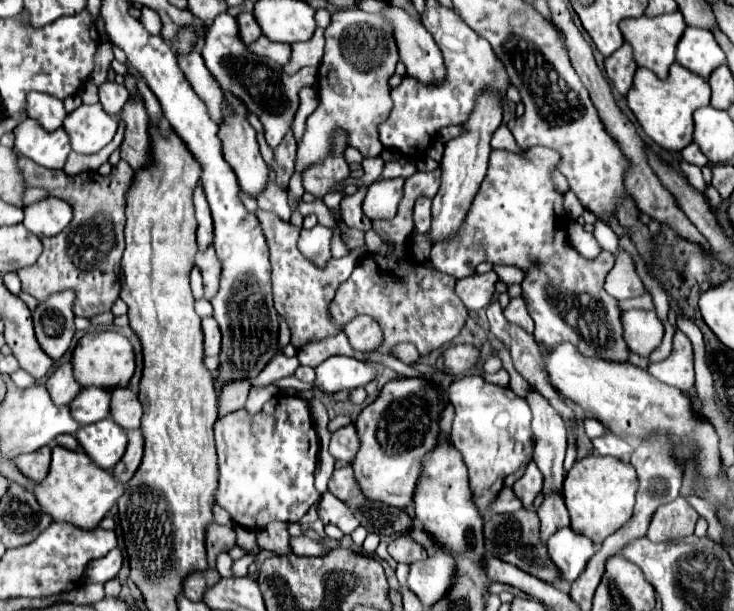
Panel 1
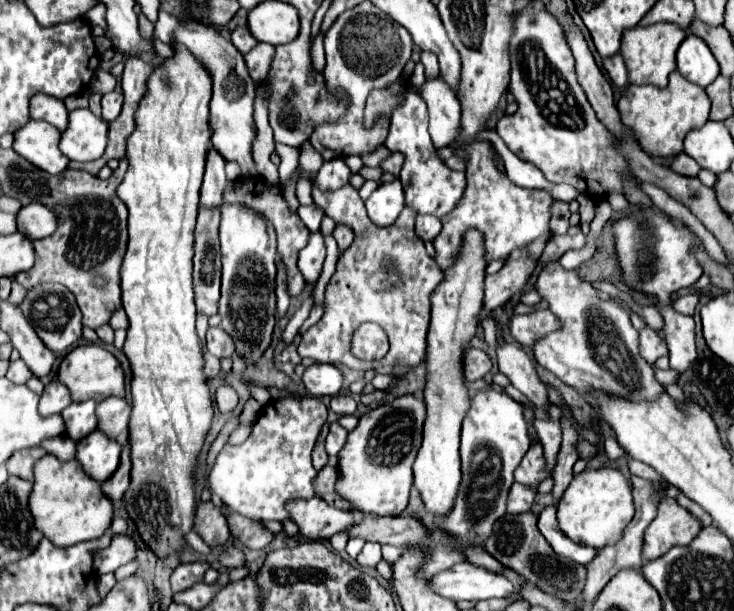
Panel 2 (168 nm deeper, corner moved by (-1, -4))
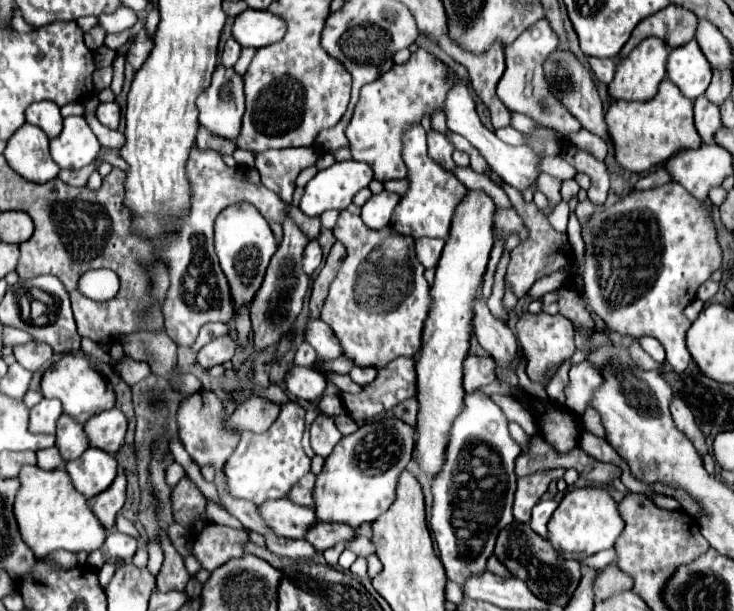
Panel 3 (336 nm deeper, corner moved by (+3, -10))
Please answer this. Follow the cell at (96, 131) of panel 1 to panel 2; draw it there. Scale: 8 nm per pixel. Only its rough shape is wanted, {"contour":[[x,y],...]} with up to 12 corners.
{"contour":[[88,108],[70,112],[60,150],[76,162],[96,160],[108,122]]}

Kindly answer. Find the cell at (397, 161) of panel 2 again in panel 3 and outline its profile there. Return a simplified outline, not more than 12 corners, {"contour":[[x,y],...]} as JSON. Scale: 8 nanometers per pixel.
{"contour":[[418,48],[364,86],[346,130],[380,182],[406,178],[402,136],[444,110],[456,74]]}

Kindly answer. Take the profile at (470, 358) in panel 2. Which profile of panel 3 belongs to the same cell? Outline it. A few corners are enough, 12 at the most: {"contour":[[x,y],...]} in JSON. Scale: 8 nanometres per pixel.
{"contour":[[492,356],[464,360],[464,390],[478,390],[496,380]]}

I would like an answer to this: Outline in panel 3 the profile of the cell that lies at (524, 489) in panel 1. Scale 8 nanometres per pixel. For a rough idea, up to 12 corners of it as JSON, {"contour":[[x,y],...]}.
{"contour":[[508,424],[512,438],[520,442],[522,450],[528,448],[530,436],[526,436],[518,424]]}

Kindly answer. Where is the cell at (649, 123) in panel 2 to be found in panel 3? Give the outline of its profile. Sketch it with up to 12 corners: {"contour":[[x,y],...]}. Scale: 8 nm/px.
{"contour":[[662,80],[648,102],[616,100],[606,126],[636,174],[702,144],[692,100]]}

